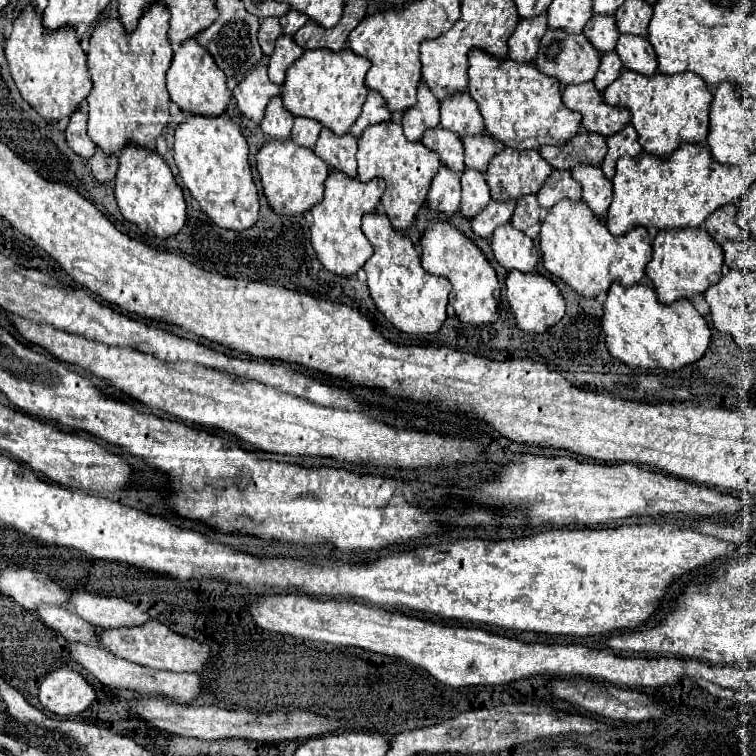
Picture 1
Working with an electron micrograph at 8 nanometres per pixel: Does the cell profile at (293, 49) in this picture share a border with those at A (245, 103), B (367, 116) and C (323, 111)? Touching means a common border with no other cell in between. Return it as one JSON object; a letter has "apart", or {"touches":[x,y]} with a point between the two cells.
{"A":{"touches":[270,79]},"B":"apart","C":{"touches":[289,67]}}

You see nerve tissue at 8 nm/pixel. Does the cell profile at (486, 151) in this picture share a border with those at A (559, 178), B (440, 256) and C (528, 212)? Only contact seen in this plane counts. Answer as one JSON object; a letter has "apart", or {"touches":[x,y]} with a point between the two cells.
{"A":"apart","B":"apart","C":"apart"}

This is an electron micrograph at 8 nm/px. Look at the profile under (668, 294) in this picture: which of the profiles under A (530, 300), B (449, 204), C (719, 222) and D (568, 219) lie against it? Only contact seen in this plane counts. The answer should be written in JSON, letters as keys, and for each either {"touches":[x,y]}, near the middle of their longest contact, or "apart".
{"A":"apart","B":"apart","C":{"touches":[709,236]},"D":{"touches":[650,259]}}

